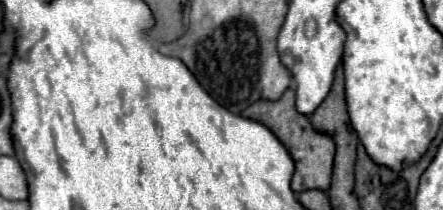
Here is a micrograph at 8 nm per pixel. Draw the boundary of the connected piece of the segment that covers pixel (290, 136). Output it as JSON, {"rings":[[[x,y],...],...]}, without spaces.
{"rings":[[[291,88],[285,90],[279,100],[257,100],[249,108],[245,108],[241,114],[245,118],[257,120],[257,122],[269,126],[269,130],[291,152],[291,158],[295,160],[295,166],[297,166],[297,176],[293,176],[293,182],[291,182],[291,188],[295,192],[303,192],[303,190],[309,190],[309,188],[319,188],[319,190],[329,188],[333,156],[335,156],[335,142],[333,142],[333,138],[329,134],[317,132],[305,114],[297,112],[297,108],[295,108],[295,92]]]}

